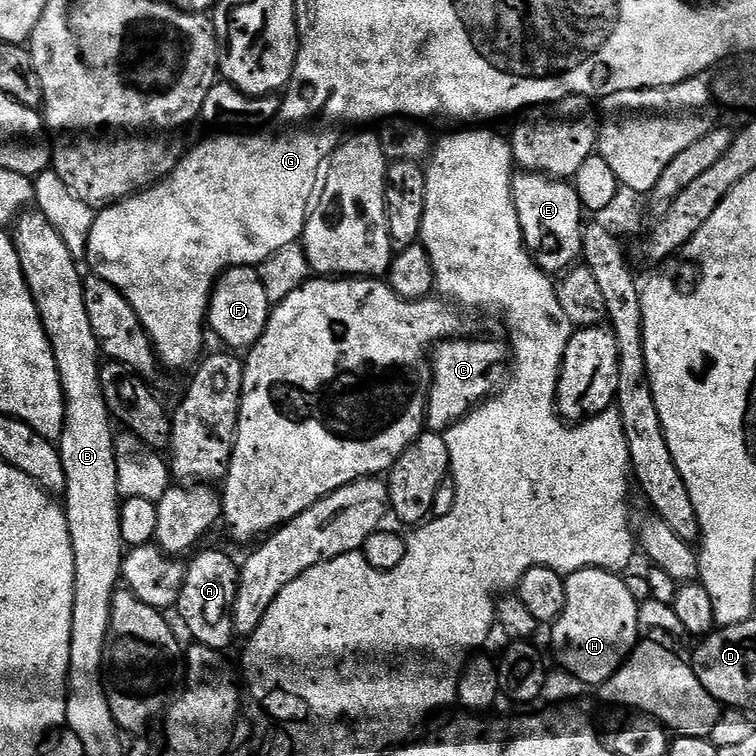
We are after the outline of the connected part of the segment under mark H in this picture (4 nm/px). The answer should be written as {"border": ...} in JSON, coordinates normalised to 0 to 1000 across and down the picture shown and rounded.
{"border":[[[779,749],[763,757],[750,758],[749,802],[743,812],[730,827],[729,861],[735,861],[739,882],[746,884],[779,907],[792,907],[810,896],[820,885],[821,878],[836,866],[836,858],[848,845],[844,828],[847,800],[839,786],[828,775],[828,770],[816,758],[804,755],[798,749]]]}

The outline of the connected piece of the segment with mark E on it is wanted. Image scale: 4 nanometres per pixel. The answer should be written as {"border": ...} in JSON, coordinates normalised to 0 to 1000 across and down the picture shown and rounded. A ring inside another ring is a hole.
{"border":[[[689,226],[677,235],[677,266],[685,278],[693,324],[718,360],[745,362],[769,343],[775,276],[767,271],[762,250],[755,242],[731,238],[729,233],[717,233],[713,228]]]}

